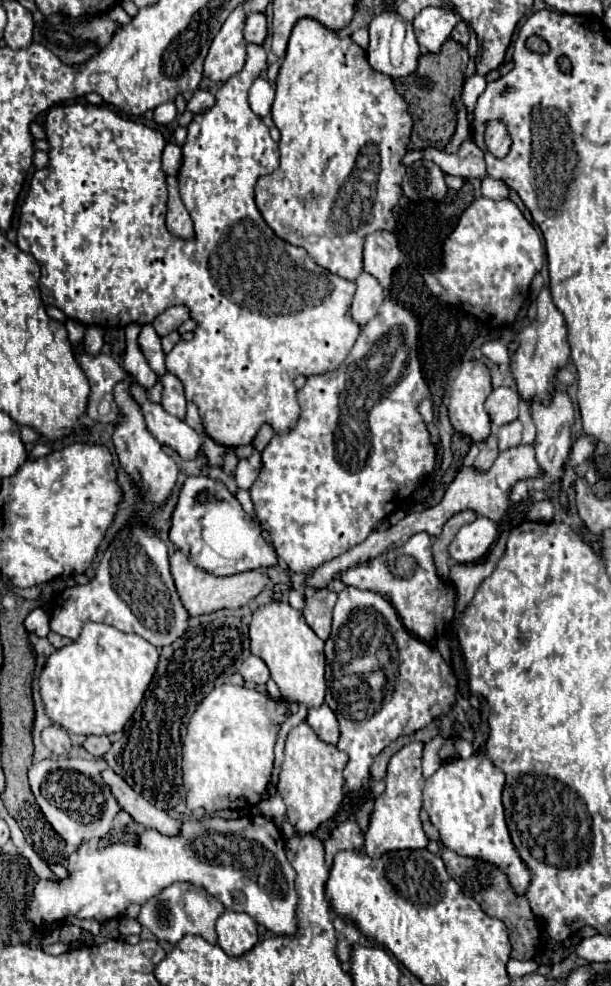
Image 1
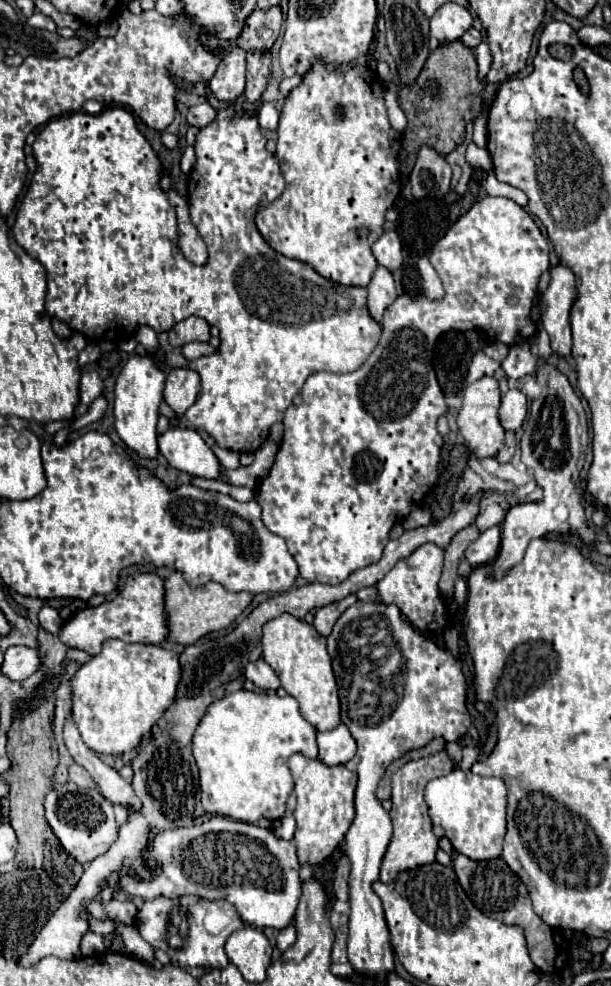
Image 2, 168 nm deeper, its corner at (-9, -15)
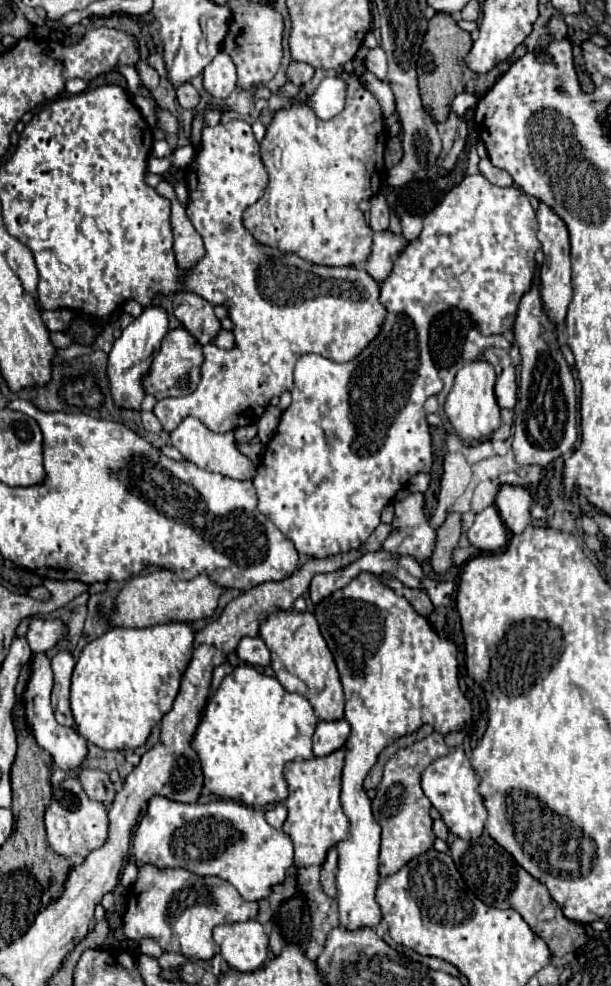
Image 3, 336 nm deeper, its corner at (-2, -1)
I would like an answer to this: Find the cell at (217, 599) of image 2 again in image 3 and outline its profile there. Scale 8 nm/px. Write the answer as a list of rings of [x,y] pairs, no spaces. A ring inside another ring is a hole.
[[[158,568],[146,576],[134,576],[116,598],[116,610],[112,626],[132,626],[146,628],[158,626],[162,622],[196,622],[210,618],[216,612],[218,600],[224,588],[208,578],[208,574],[198,574],[192,580],[180,580],[174,572]]]

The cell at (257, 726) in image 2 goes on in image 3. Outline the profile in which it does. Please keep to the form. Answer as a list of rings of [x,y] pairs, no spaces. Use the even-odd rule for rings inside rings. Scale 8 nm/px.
[[[240,664],[238,668],[234,668],[232,674],[222,680],[220,688],[208,698],[204,716],[200,718],[198,730],[192,738],[192,746],[200,758],[204,772],[204,788],[224,800],[242,802],[254,808],[284,802],[288,796],[286,780],[282,774],[284,764],[288,760],[308,760],[314,756],[312,734],[316,730],[316,724],[318,720],[312,712],[312,706],[302,694],[288,692],[276,678],[258,672],[254,666]]]

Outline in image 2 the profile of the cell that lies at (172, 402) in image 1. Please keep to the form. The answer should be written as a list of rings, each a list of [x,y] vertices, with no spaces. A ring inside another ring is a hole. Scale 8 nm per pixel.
[[[185,366],[169,370],[163,398],[177,414],[183,414],[189,406],[193,406],[199,392],[201,392],[201,380],[195,370]]]

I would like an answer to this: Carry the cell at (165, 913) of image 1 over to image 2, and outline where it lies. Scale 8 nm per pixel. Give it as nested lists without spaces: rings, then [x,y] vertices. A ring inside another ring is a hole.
[[[157,896],[153,900],[147,900],[135,916],[135,928],[139,930],[139,934],[153,948],[165,950],[181,968],[227,968],[229,960],[223,948],[225,940],[243,926],[245,922],[241,920],[233,904],[229,904],[227,900],[203,900],[199,896],[181,896],[175,900]]]

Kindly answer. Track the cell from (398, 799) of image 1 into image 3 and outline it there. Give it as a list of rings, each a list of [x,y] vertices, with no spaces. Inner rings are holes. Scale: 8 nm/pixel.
[[[432,732],[424,740],[398,750],[384,766],[384,778],[376,788],[376,798],[372,800],[374,818],[382,828],[382,846],[380,846],[380,876],[390,876],[398,872],[406,862],[424,854],[432,848],[436,836],[432,832],[430,818],[430,800],[424,796],[420,788],[420,774],[426,766],[430,766],[436,758],[448,754],[448,746],[444,744],[444,736]]]

